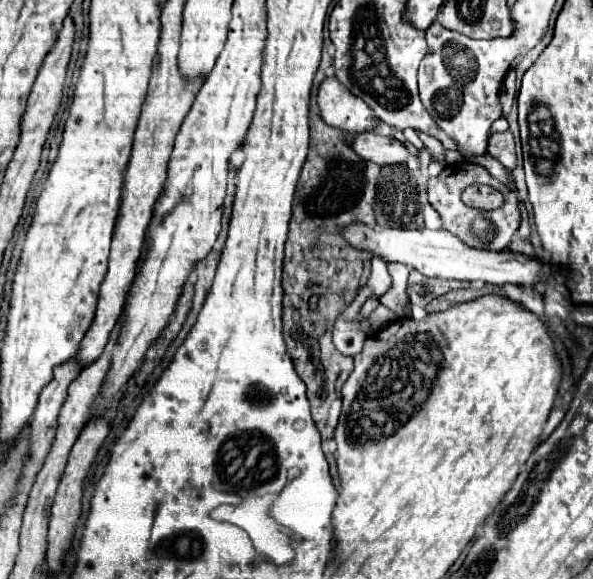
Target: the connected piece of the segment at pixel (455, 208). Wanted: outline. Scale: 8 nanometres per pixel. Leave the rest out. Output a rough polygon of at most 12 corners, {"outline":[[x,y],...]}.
{"outline":[[460,161],[428,181],[428,201],[446,231],[470,247],[502,251],[520,223],[518,197],[472,209],[472,183],[496,187],[482,165]]}

